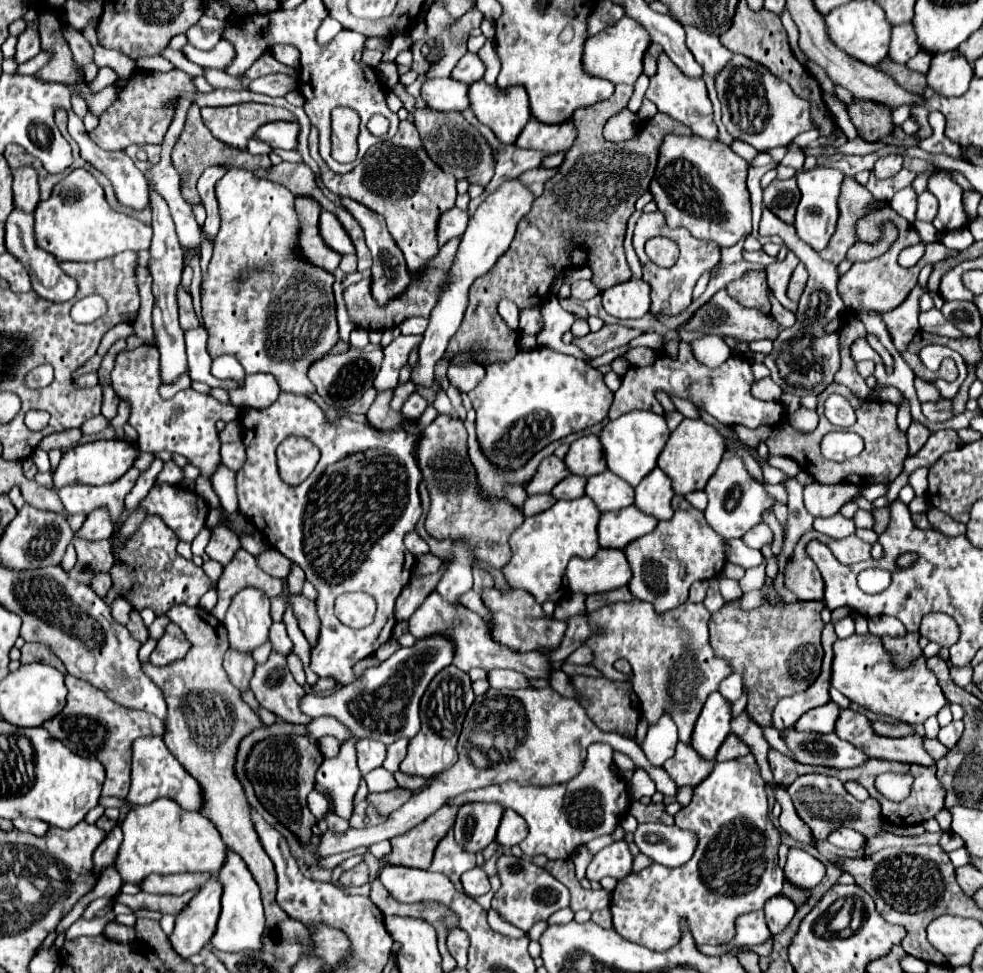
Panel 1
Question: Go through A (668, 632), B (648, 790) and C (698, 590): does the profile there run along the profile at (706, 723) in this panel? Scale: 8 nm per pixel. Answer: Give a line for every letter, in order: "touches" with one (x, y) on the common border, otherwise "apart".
A: touches (699, 714)
B: apart
C: apart

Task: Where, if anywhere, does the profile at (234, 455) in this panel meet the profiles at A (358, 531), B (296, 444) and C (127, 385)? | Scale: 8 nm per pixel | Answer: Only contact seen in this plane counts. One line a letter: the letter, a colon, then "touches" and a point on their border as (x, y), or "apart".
A: touches (245, 457)
B: apart
C: touches (220, 453)

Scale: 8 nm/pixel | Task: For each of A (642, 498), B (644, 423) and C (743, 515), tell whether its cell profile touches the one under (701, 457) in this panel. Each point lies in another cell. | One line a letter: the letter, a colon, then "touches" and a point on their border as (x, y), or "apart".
A: touches (667, 476)
B: touches (663, 449)
C: touches (712, 474)

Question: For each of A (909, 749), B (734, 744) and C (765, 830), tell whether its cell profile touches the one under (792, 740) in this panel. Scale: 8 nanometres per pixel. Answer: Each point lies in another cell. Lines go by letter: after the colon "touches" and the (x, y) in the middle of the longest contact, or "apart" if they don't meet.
A: touches (852, 744)
B: apart
C: apart

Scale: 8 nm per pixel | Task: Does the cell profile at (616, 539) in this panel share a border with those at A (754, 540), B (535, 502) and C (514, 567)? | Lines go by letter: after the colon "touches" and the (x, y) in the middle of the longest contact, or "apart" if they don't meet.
A: apart
B: apart
C: touches (597, 531)

